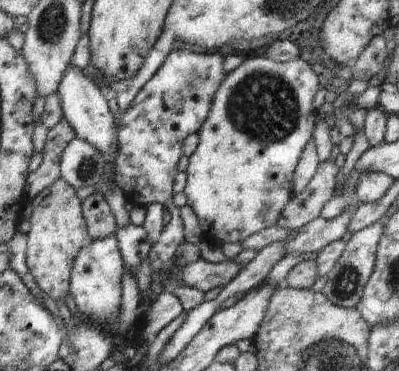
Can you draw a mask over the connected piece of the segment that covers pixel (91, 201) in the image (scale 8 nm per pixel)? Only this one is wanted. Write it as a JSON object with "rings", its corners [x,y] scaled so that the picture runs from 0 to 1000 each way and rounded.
{"rings":[[[241,518],[203,542],[206,574],[218,606],[216,623],[233,647],[253,647],[293,620],[293,604],[266,534]]]}

